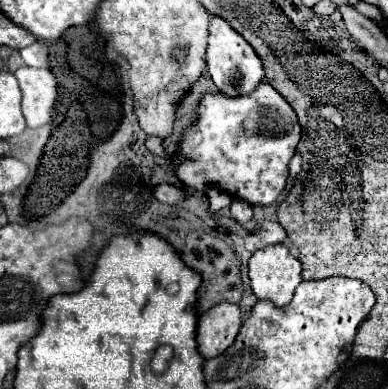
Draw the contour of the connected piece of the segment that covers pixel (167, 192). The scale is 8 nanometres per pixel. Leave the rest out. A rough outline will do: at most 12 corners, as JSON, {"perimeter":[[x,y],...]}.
{"perimeter":[[164,183],[154,187],[154,197],[176,205],[184,201],[184,191]]}

